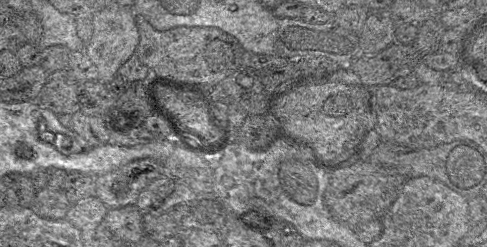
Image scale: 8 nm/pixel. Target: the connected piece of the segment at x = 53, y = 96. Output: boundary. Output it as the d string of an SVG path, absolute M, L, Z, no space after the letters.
M68 69L56 71L49 75L37 102L56 115L73 115L82 108L82 83Z

